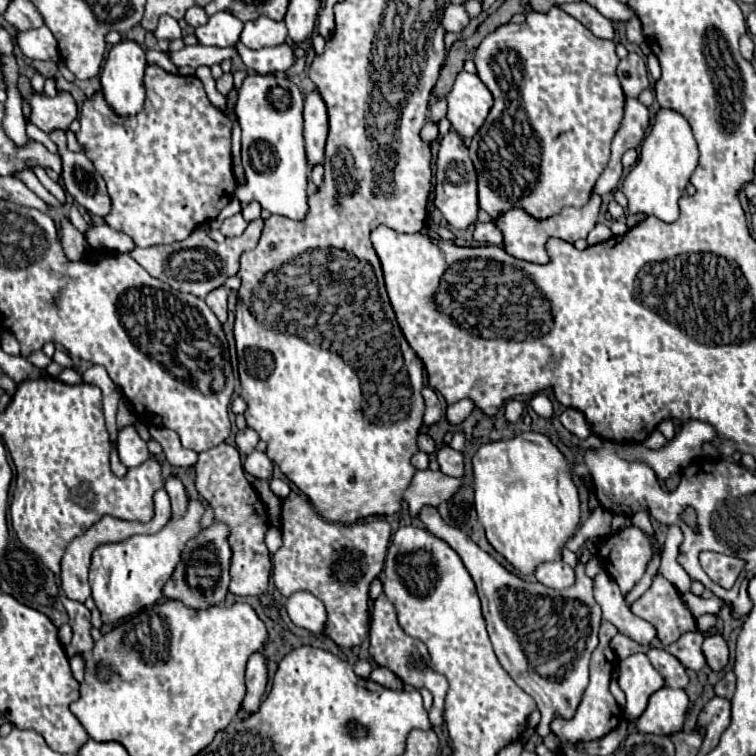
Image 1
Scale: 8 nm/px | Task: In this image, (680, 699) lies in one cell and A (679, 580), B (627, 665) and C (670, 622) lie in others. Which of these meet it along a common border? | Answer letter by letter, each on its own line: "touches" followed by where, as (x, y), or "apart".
A: apart
B: touches (647, 703)
C: apart

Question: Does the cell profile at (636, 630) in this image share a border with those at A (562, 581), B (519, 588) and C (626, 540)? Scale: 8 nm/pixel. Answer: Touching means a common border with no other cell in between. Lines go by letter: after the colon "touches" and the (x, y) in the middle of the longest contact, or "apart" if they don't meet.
A: apart
B: touches (595, 599)
C: touches (615, 582)

